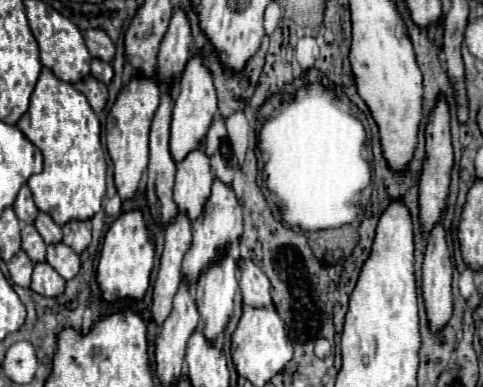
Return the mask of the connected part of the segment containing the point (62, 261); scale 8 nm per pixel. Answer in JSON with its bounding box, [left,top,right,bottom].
[47,243,79,279]

